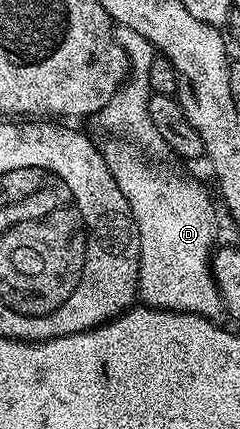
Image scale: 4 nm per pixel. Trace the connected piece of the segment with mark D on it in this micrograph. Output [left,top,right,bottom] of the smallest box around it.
[96,26,224,320]

